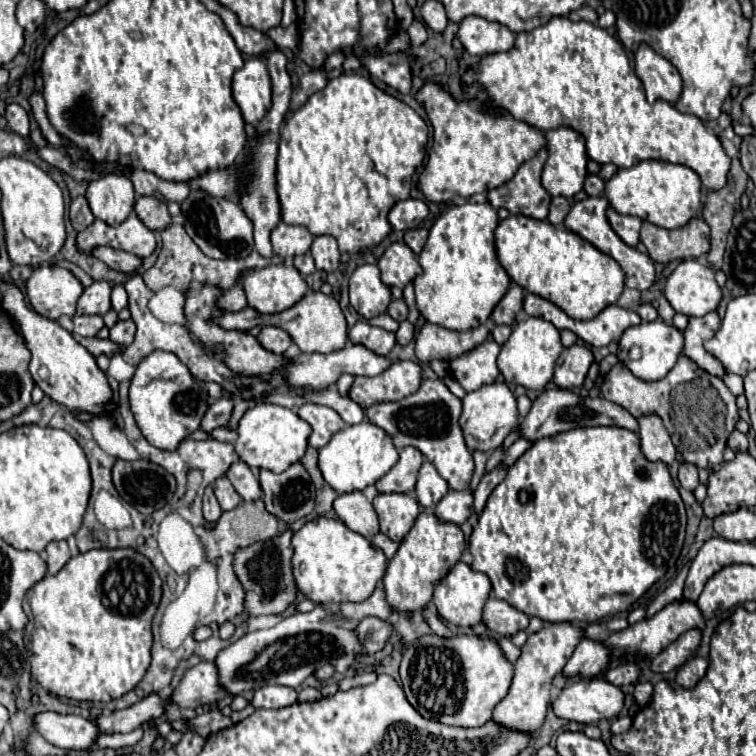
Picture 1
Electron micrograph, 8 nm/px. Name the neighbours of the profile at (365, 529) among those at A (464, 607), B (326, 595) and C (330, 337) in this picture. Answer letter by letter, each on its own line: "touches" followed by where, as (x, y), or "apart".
A: apart
B: touches (353, 530)
C: apart

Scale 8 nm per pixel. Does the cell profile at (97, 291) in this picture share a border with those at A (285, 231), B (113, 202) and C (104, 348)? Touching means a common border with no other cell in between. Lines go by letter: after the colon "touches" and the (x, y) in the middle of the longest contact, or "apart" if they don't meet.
A: apart
B: apart
C: apart

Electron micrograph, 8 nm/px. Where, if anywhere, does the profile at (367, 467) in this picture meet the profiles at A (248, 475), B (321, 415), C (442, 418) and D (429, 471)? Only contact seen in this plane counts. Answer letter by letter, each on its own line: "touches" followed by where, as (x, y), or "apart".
A: apart
B: touches (333, 435)
C: touches (383, 430)
D: apart

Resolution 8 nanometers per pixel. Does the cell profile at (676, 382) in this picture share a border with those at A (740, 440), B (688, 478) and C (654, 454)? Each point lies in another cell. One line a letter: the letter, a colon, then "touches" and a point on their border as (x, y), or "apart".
A: touches (728, 437)
B: touches (691, 464)
C: touches (665, 428)

